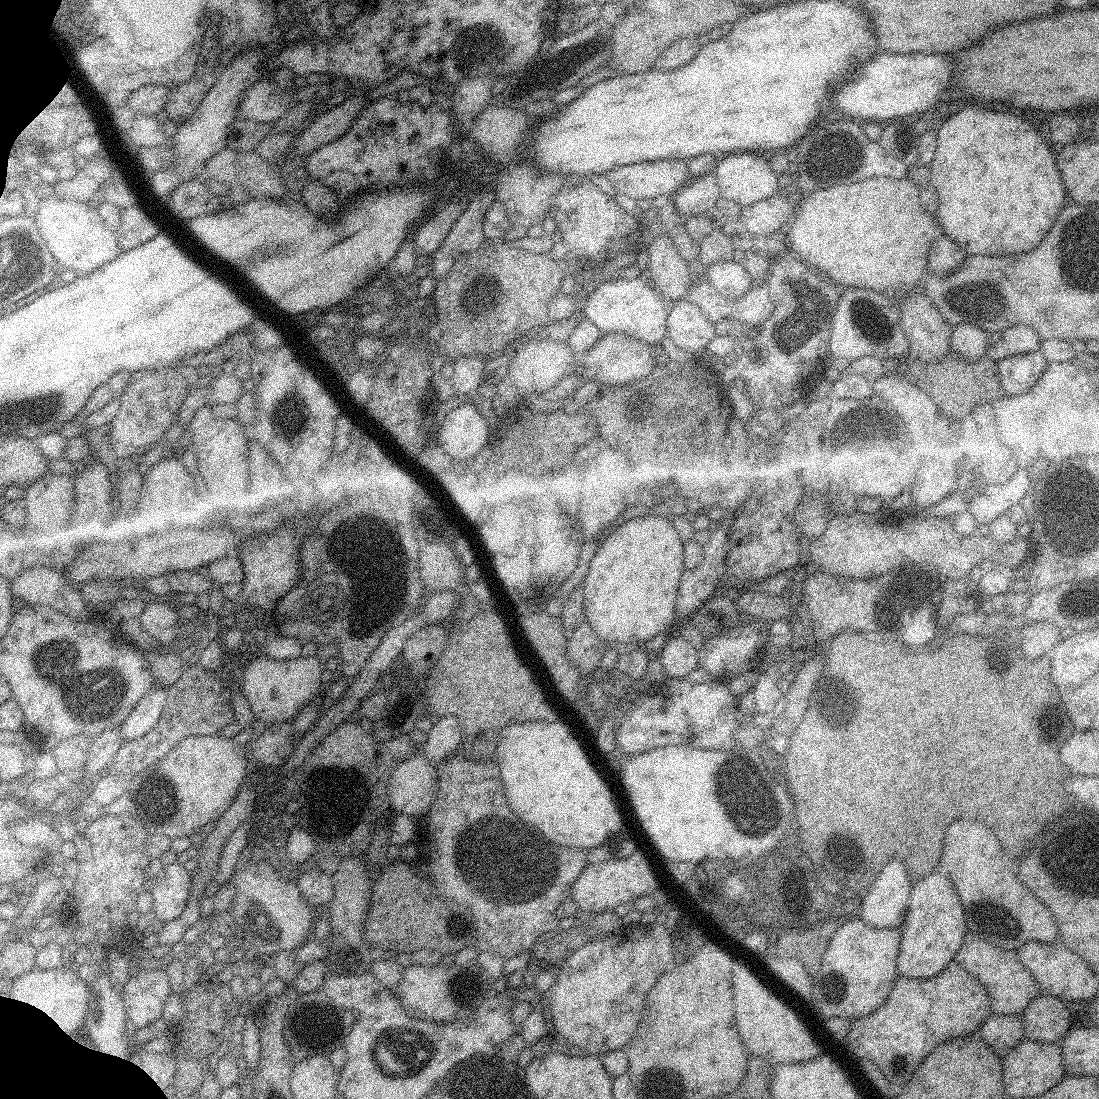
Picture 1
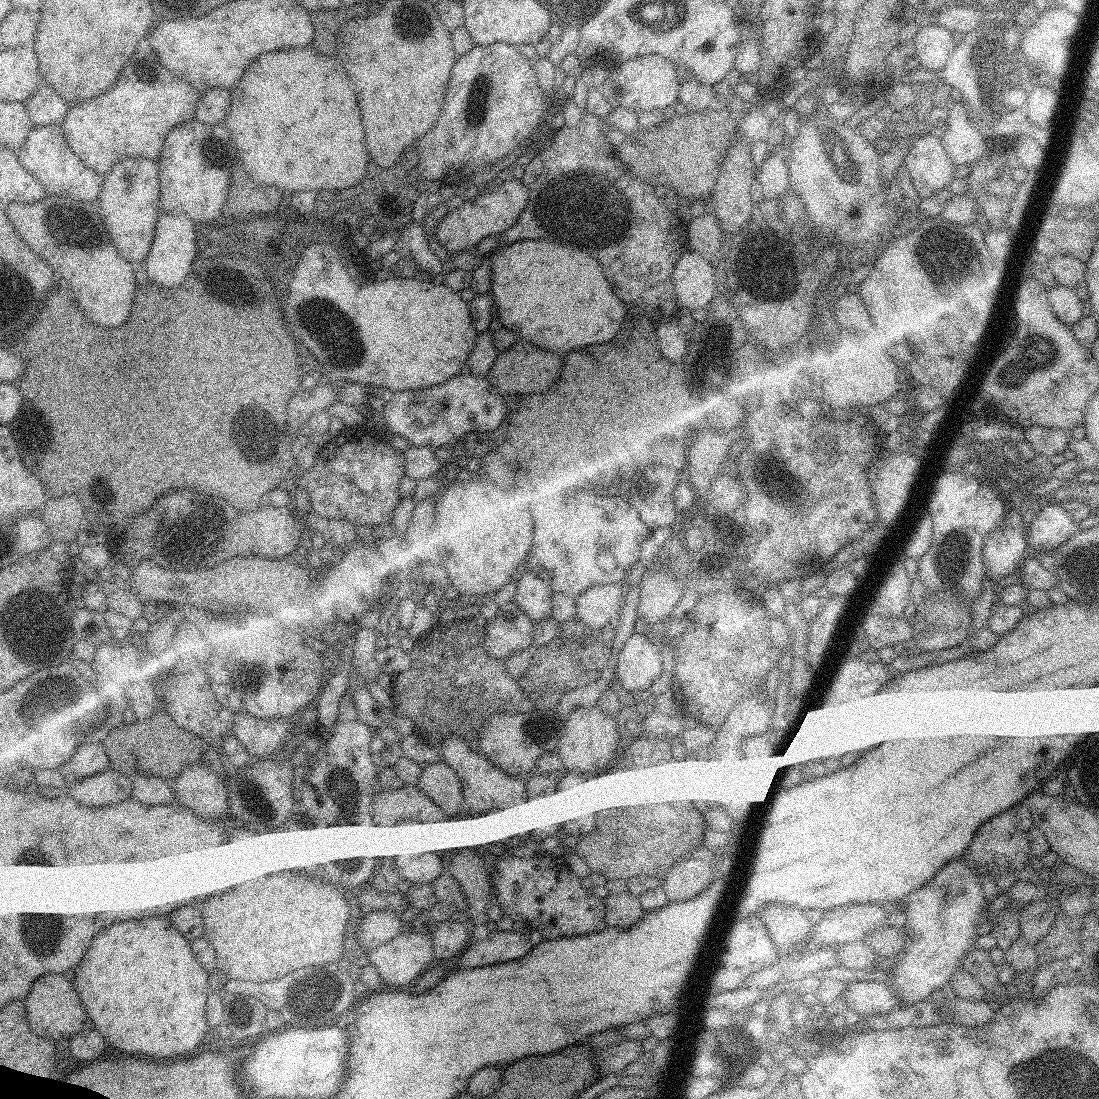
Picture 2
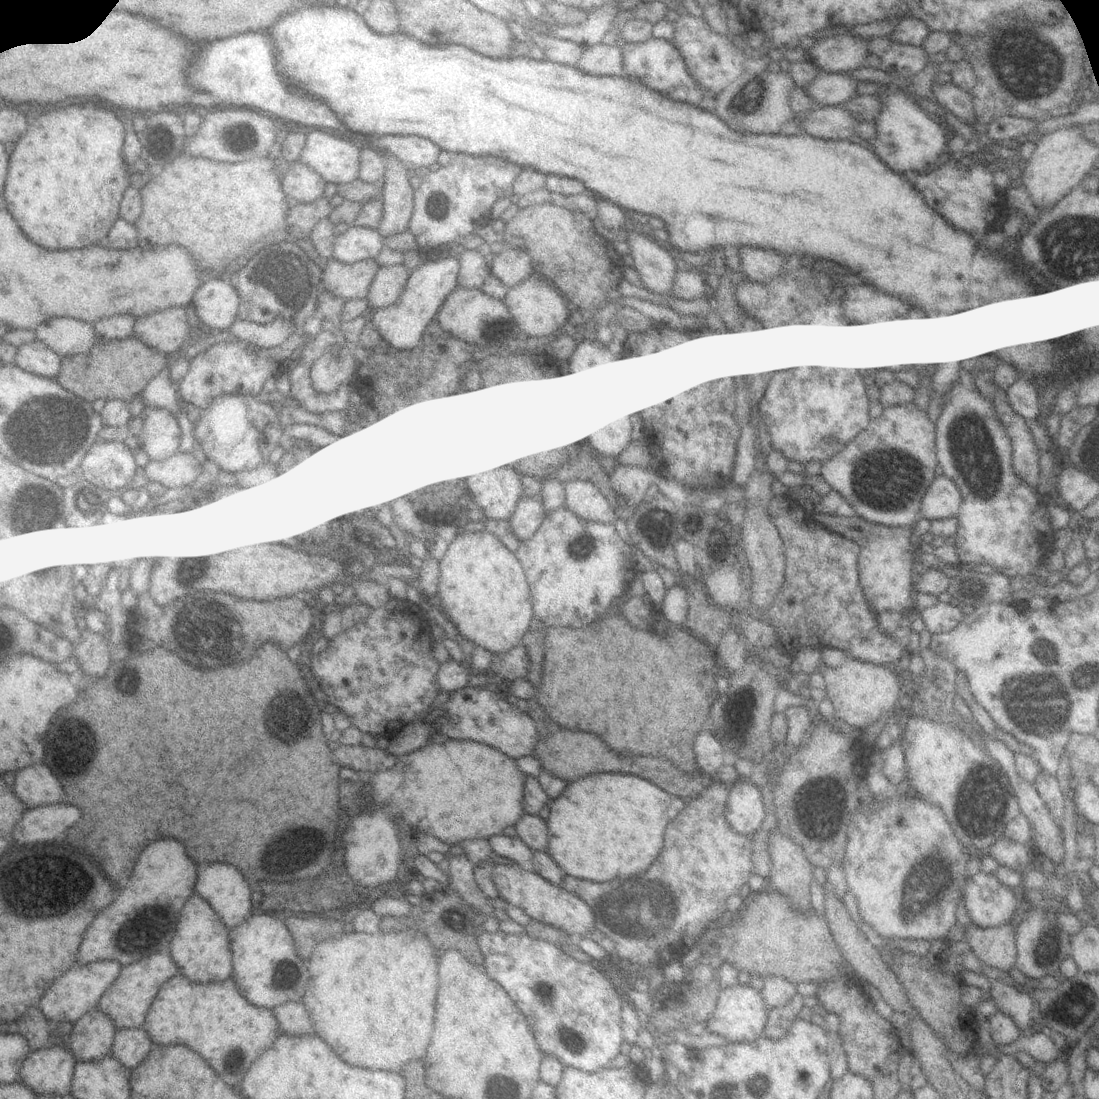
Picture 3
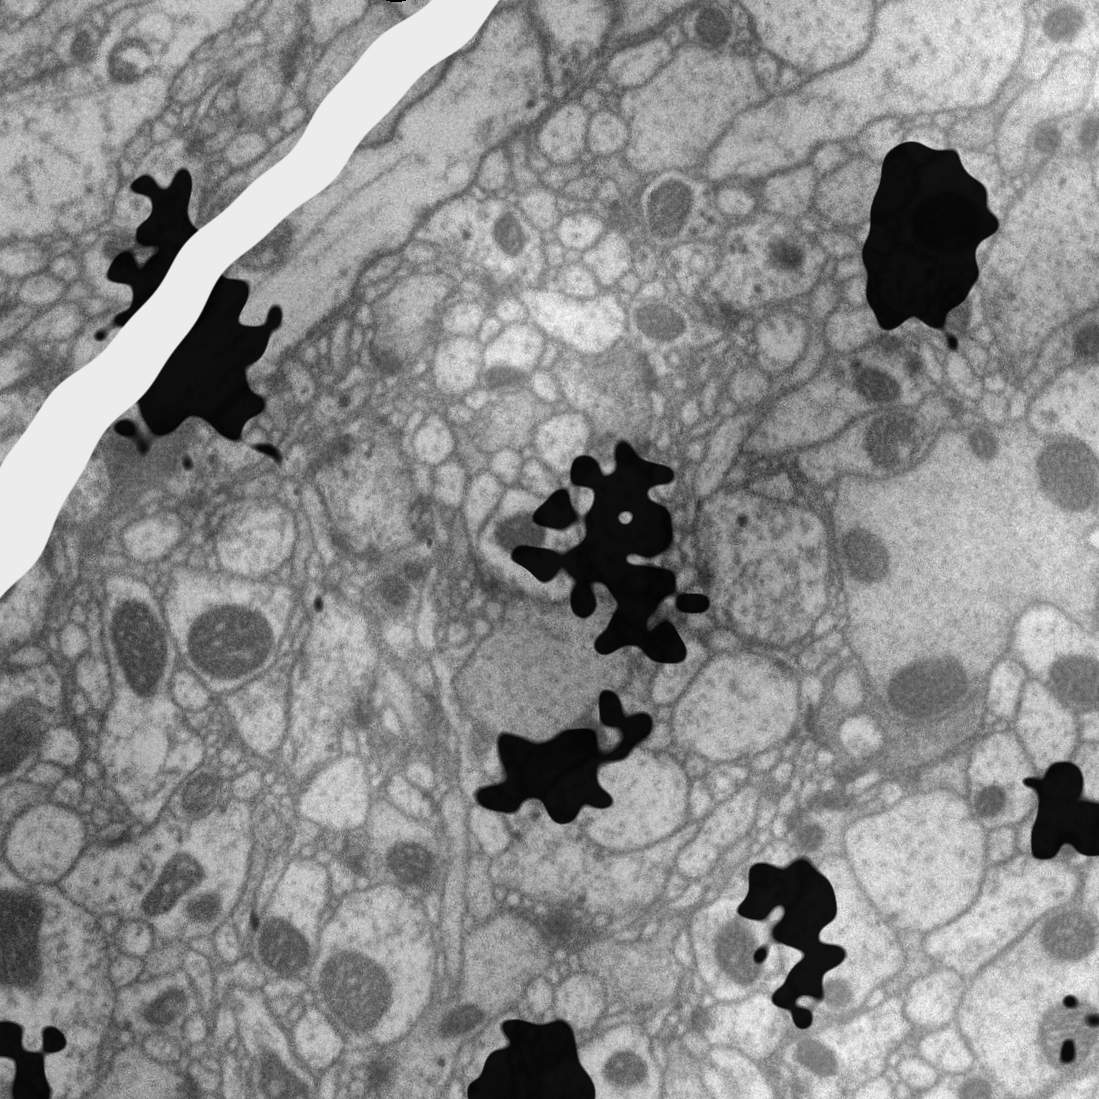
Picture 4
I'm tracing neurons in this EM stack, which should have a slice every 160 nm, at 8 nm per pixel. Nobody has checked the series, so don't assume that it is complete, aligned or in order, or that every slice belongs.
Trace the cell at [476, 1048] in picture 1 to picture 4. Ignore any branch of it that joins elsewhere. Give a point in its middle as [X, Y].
[605, 1088]

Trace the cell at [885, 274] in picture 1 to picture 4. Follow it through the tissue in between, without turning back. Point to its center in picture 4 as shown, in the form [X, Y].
[673, 122]

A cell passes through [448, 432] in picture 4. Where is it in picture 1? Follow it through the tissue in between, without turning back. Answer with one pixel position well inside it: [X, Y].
[463, 433]

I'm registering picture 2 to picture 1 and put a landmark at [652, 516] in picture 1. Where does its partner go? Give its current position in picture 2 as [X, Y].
[469, 584]

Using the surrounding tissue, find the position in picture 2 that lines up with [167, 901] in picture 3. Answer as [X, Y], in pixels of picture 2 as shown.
[111, 265]

